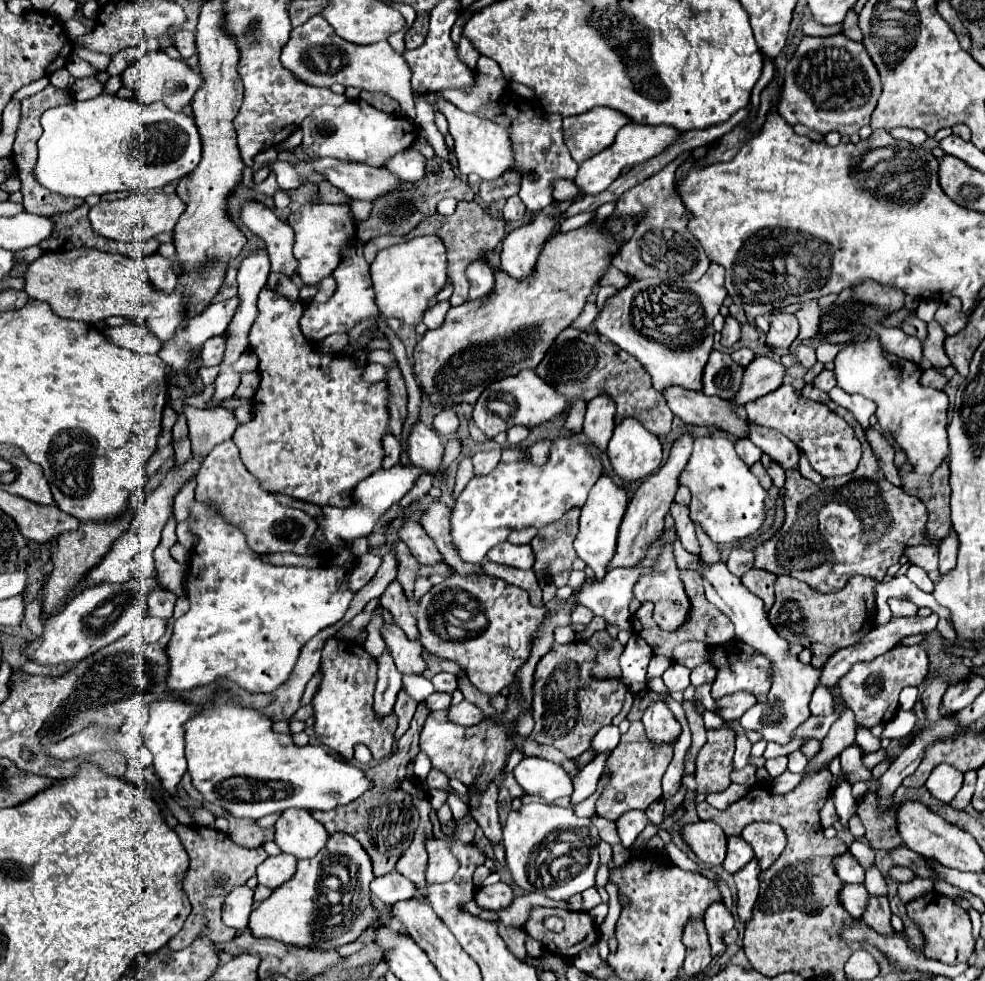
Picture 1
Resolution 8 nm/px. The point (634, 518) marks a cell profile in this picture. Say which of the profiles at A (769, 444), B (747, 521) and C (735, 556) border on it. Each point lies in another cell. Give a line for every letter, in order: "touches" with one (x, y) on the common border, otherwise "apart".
A: apart
B: touches (687, 462)
C: apart

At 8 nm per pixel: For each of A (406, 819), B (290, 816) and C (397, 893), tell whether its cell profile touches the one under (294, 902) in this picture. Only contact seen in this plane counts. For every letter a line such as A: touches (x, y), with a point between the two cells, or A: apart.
A: touches (360, 845)
B: touches (318, 852)
C: touches (370, 900)

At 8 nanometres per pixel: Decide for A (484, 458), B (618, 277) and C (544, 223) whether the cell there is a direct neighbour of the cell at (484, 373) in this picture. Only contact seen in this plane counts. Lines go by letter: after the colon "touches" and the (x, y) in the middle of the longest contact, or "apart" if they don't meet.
A: apart
B: touches (603, 274)
C: touches (534, 268)

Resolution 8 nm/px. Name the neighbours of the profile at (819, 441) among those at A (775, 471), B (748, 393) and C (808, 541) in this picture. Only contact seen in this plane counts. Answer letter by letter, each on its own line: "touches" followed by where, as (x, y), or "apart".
A: apart
B: touches (763, 395)
C: touches (843, 420)

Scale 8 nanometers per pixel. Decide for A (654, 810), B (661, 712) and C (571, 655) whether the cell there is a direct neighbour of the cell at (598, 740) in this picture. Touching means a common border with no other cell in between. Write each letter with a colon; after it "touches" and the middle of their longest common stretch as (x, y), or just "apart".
A: apart
B: apart
C: touches (599, 727)

